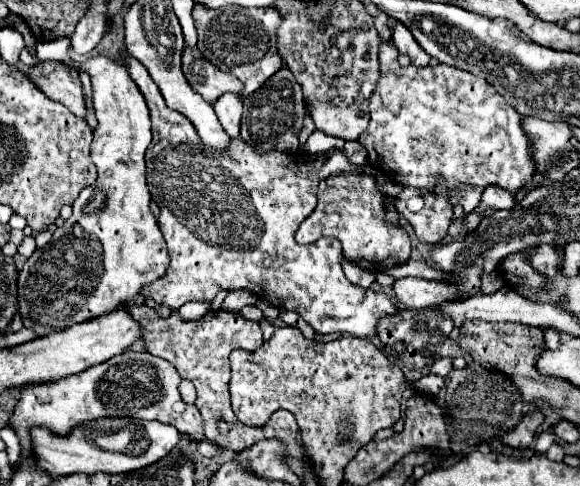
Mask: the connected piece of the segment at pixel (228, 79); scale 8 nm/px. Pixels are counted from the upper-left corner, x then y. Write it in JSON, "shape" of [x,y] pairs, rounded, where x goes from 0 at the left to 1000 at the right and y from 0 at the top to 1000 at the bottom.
{"shape":[[[355,126],[355,154],[321,154],[321,163],[359,212],[369,212],[383,191],[417,187],[417,171],[403,154],[379,146],[362,126]]]}

